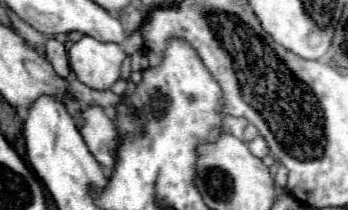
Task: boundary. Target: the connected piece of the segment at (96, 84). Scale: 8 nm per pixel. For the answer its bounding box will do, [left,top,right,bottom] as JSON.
[68,36,124,90]

